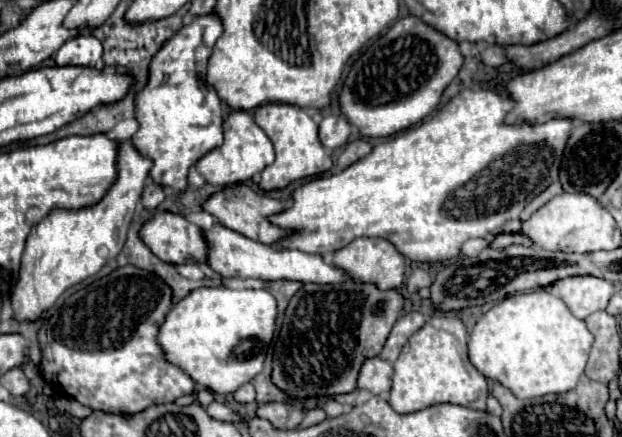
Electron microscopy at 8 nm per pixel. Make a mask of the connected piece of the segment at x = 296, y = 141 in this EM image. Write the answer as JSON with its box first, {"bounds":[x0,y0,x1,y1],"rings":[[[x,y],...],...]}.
{"bounds":[254,104,332,192],"rings":[[[264,104],[264,106],[256,108],[254,118],[256,118],[256,124],[268,134],[268,138],[272,140],[274,150],[276,150],[274,164],[262,172],[262,178],[258,184],[260,190],[264,190],[264,192],[280,190],[280,188],[286,188],[294,180],[318,176],[332,168],[332,160],[324,152],[324,146],[318,140],[318,126],[310,118],[310,114],[304,112],[304,108],[292,106],[292,104]]]}

